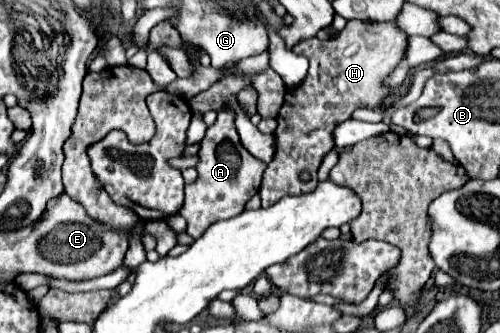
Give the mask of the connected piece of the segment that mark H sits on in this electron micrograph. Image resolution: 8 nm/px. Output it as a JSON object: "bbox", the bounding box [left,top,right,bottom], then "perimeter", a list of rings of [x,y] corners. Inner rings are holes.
{"bbox":[260,20,406,208],"perimeter":[[[352,20],[334,40],[300,40],[292,50],[304,54],[310,60],[306,80],[286,90],[284,106],[278,112],[276,140],[278,150],[274,160],[264,170],[260,198],[262,206],[268,208],[276,200],[290,194],[312,192],[318,184],[316,170],[326,152],[332,150],[332,130],[336,124],[350,118],[354,108],[378,108],[382,98],[388,94],[384,78],[398,66],[406,50],[406,34],[402,34],[394,22],[360,22]],[[308,170],[312,180],[302,182],[300,172]]]}

